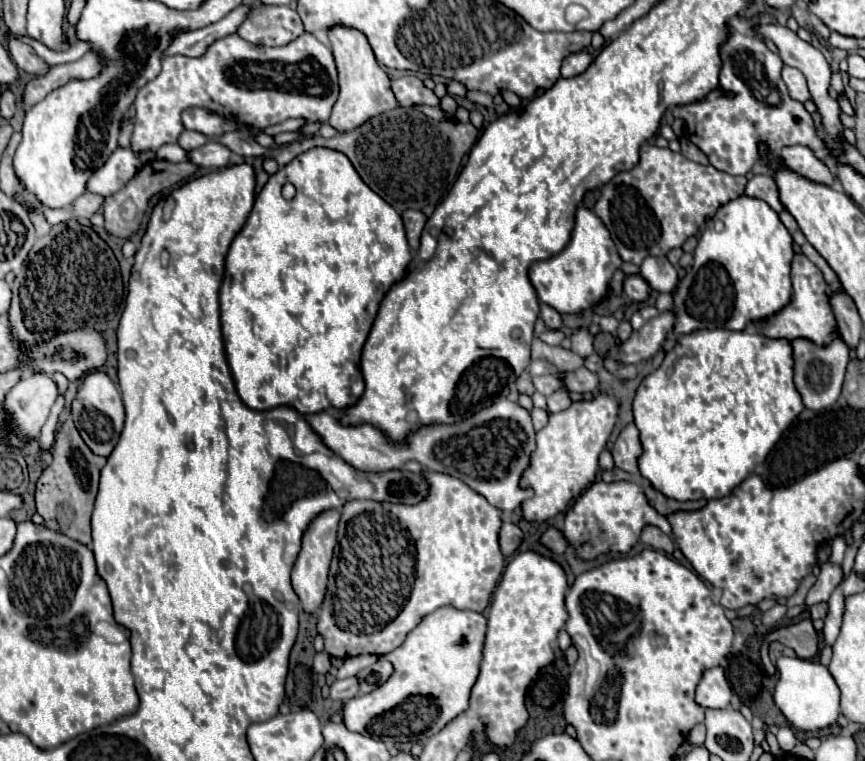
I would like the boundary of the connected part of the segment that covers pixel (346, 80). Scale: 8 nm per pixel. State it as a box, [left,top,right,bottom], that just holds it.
[327,26,397,132]

